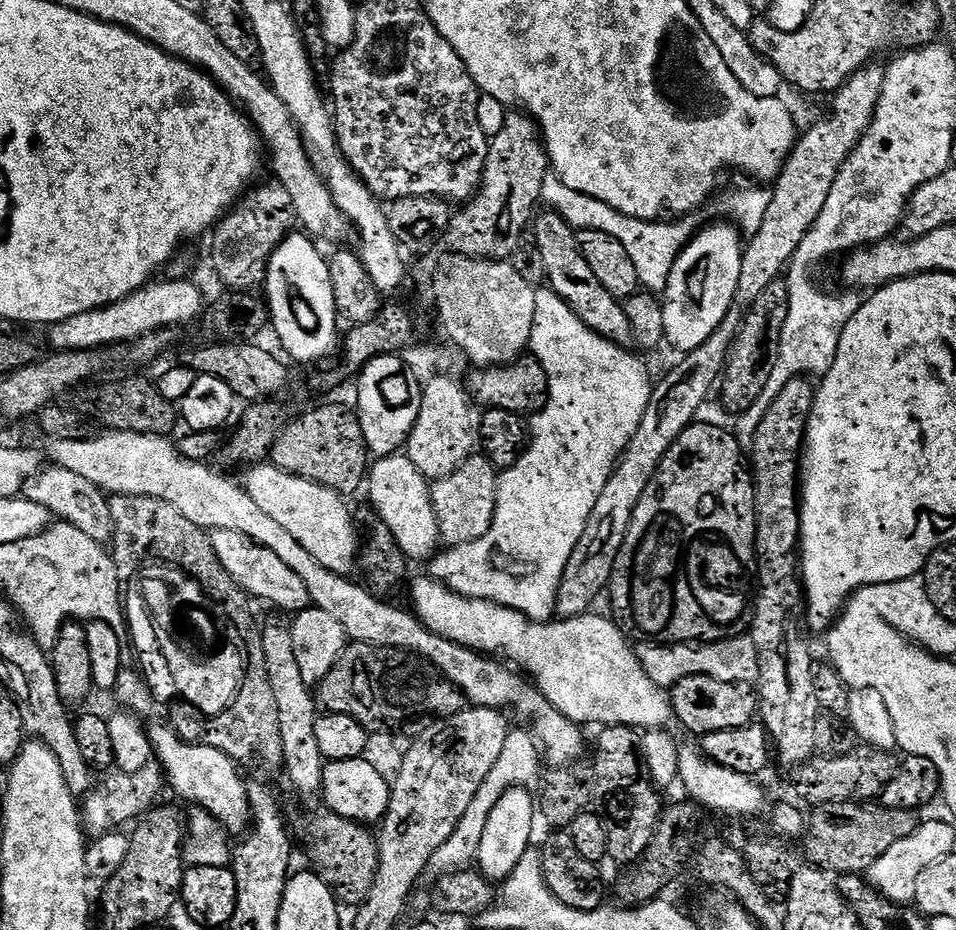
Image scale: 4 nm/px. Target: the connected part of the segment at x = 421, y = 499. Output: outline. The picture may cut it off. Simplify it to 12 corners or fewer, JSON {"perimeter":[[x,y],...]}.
{"perimeter":[[404,454],[381,456],[367,499],[409,561],[442,541],[430,482]]}

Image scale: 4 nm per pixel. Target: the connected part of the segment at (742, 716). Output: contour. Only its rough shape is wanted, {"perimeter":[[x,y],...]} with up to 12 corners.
{"perimeter":[[682,678],[672,716],[696,738],[758,716],[758,692],[735,679]]}

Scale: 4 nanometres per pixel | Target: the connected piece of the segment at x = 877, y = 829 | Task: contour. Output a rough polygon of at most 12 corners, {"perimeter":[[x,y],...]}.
{"perimeter":[[821,804],[802,843],[809,865],[860,874],[910,838],[916,812]]}

